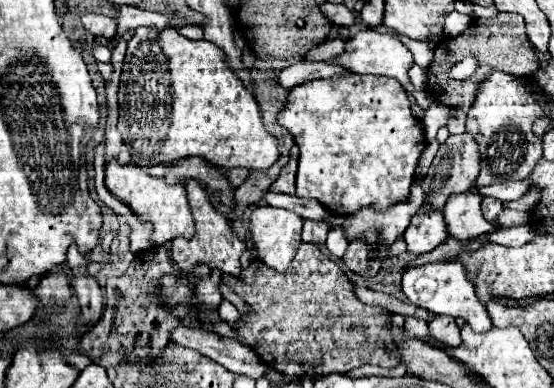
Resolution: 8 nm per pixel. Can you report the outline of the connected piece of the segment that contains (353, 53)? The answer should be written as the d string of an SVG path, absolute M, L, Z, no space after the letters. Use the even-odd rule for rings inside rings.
M362 29L356 37L348 39L346 47L344 47L344 53L338 55L336 59L332 59L334 65L340 65L340 67L344 67L352 73L370 73L370 75L394 77L404 85L404 89L408 89L408 85L410 85L408 69L410 69L412 61L414 61L412 53L396 37L382 35L382 33L376 33L372 29Z

